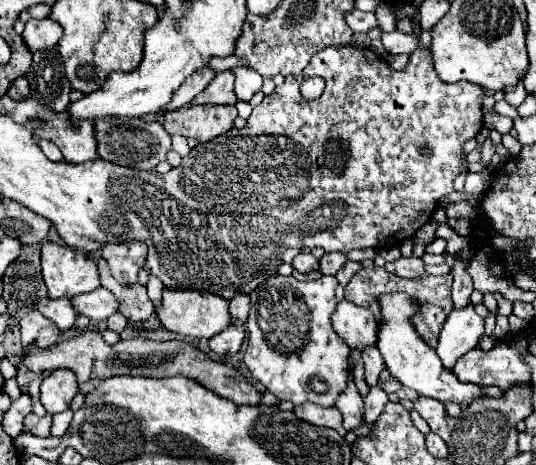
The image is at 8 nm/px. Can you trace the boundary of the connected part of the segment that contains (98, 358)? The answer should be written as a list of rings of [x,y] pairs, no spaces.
[[[86,330],[84,334],[64,340],[60,344],[54,344],[52,348],[28,348],[24,364],[34,372],[44,370],[56,370],[56,368],[68,368],[76,374],[80,390],[86,394],[94,390],[104,378],[116,376],[116,374],[128,374],[128,376],[150,376],[150,378],[164,378],[164,376],[186,376],[202,386],[214,390],[222,398],[228,398],[236,404],[260,404],[260,390],[250,384],[234,366],[216,362],[196,346],[188,342],[154,342],[146,338],[132,338],[132,340],[120,340],[114,346],[106,344],[102,334],[98,330]]]

